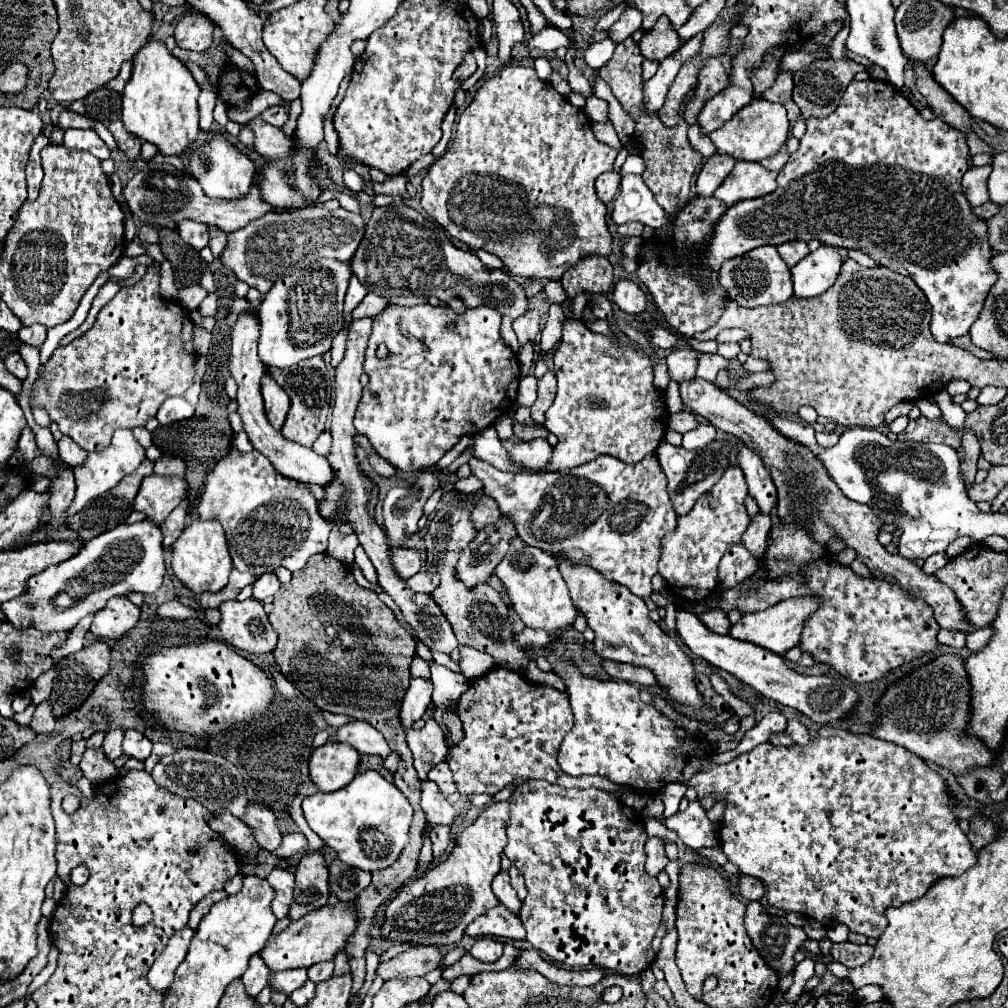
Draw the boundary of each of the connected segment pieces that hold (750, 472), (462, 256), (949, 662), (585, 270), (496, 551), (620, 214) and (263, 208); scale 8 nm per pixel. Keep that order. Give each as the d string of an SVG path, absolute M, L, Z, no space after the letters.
M747 447L739 449L739 463L737 465L741 467L741 471L745 475L749 493L755 497L759 509L763 513L769 513L771 507L773 507L773 503L777 501L777 491L775 491L775 485L771 481L771 475L769 475L767 467Z
M375 207L363 243L353 257L353 273L361 285L375 295L435 295L443 303L459 297L465 307L495 307L503 313L501 335L505 343L513 351L519 351L519 341L511 323L527 311L527 295L523 287L513 281L513 291L509 291L509 273L503 269L487 269L477 257L473 257L473 253L457 249L435 221L425 219L411 207Z
M941 655L915 669L903 681L891 685L879 701L881 719L875 737L891 741L915 753L923 761L933 761L949 771L965 773L973 767L991 765L997 751L989 751L979 739L961 735L969 719L969 679L957 655Z
M587 255L563 275L561 285L569 297L579 293L607 293L613 283L613 267L607 257Z
M499 519L495 525L485 527L477 537L463 549L459 563L455 565L455 577L465 587L477 587L485 583L487 577L495 571L503 555L509 551L509 541L517 537L515 527L509 519Z
M621 175L621 191L613 201L611 221L617 227L629 221L637 221L653 229L665 227L669 223L665 211L657 205L641 175Z
M151 161L141 171L137 171L137 175L133 175L129 183L125 185L123 195L125 195L125 203L129 205L131 213L141 223L161 225L161 227L169 227L169 219L175 223L183 219L193 219L205 225L221 227L223 231L231 233L231 231L245 227L249 221L259 219L259 215L265 215L267 211L271 211L271 207L259 199L259 189L255 185L251 187L249 195L239 201L213 199L205 195L205 191L199 187L195 179L191 179L189 175L183 175L173 165L161 163L161 161Z

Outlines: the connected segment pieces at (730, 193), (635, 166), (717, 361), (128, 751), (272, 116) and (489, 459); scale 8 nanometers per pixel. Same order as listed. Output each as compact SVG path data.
M737 161L733 171L725 177L725 181L717 187L713 195L729 207L743 199L755 199L755 197L773 193L777 189L775 179L777 179L777 173L767 171L761 163Z
M631 153L631 155L627 157L627 163L623 165L623 171L621 171L621 173L643 173L643 171L645 171L643 157Z
M703 353L701 357L699 357L699 365L697 365L697 377L701 377L701 379L705 379L705 381L715 381L715 377L717 377L717 373L719 371L723 371L723 369L729 369L729 363L727 363L727 359L723 359L721 355L717 355L717 353Z
M125 731L125 739L123 739L123 753L135 759L147 759L151 753L151 741L139 733L139 731Z
M275 105L275 107L269 107L265 113L261 113L261 117L275 127L283 127L287 121L287 109L283 105Z
M487 427L483 429L481 433L477 433L469 445L471 449L471 457L477 457L493 467L497 467L499 471L511 471L511 473L517 473L517 471L525 471L523 467L515 467L509 457L507 457L507 449L503 447L501 439L497 437L497 431L495 427Z

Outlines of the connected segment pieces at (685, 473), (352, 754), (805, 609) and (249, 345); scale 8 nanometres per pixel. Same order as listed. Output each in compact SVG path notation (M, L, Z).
M663 441L659 445L657 455L661 459L661 469L667 477L667 493L671 497L677 517L689 513L693 509L695 501L699 499L699 495L707 493L717 483L717 479L723 475L727 465L733 463L733 453L737 451L737 447L739 447L739 441L729 441L729 443L713 441L695 451L685 451L683 447L673 447L667 441Z
M325 743L309 759L309 775L321 791L345 787L357 775L361 755L347 743Z
M807 597L807 599L787 599L787 601L781 601L781 603L765 609L765 611L743 615L731 627L731 633L729 635L735 637L735 639L743 639L743 641L755 643L759 647L765 647L767 651L773 651L777 655L783 655L791 647L799 645L799 635L803 631L803 621L813 611L817 611L817 607L819 607L819 599L813 599L813 597Z
M241 313L239 323L235 323L233 327L233 343L231 343L231 359L229 359L229 371L231 371L231 377L235 379L237 383L237 413L243 421L243 431L247 433L253 449L261 451L269 461L271 465L285 477L289 479L295 479L295 481L301 481L301 483L315 483L315 485L321 485L321 487L327 487L333 479L335 479L335 473L333 473L333 467L327 463L325 457L317 455L313 449L307 449L299 443L293 443L289 439L285 439L283 435L279 435L279 431L275 431L271 427L271 423L267 421L265 417L265 411L263 411L263 397L261 397L261 377L265 375L263 371L263 363L257 355L257 339L259 339L259 319L251 313Z

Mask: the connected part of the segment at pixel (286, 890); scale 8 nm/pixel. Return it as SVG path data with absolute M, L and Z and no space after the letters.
M273 869L271 875L267 877L267 881L271 883L271 887L277 893L275 901L273 901L273 913L277 919L283 919L283 917L287 917L289 903L293 899L295 875L291 871L285 871L285 869Z

